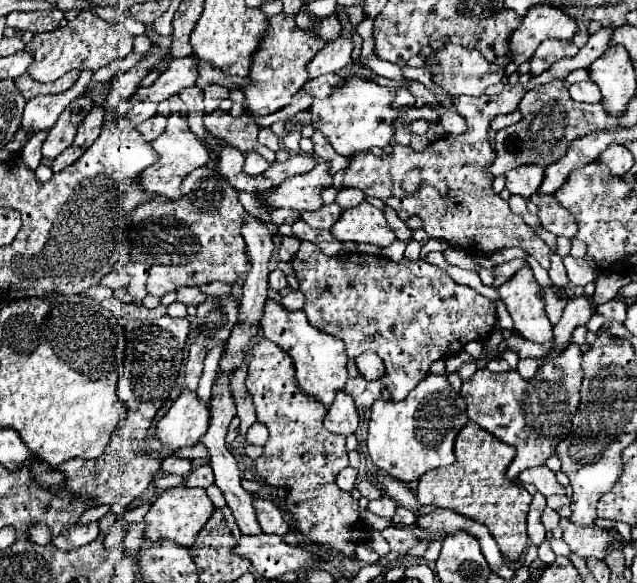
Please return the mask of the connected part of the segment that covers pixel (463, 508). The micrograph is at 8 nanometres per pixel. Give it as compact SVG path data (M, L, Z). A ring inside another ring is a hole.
M469 421L455 441L457 461L451 467L431 469L419 479L417 499L421 505L437 505L441 509L457 511L465 517L481 521L493 533L501 553L517 561L527 547L525 519L531 503L531 495L507 479L507 467L515 457L515 449L497 441L491 433L483 431L477 423Z

